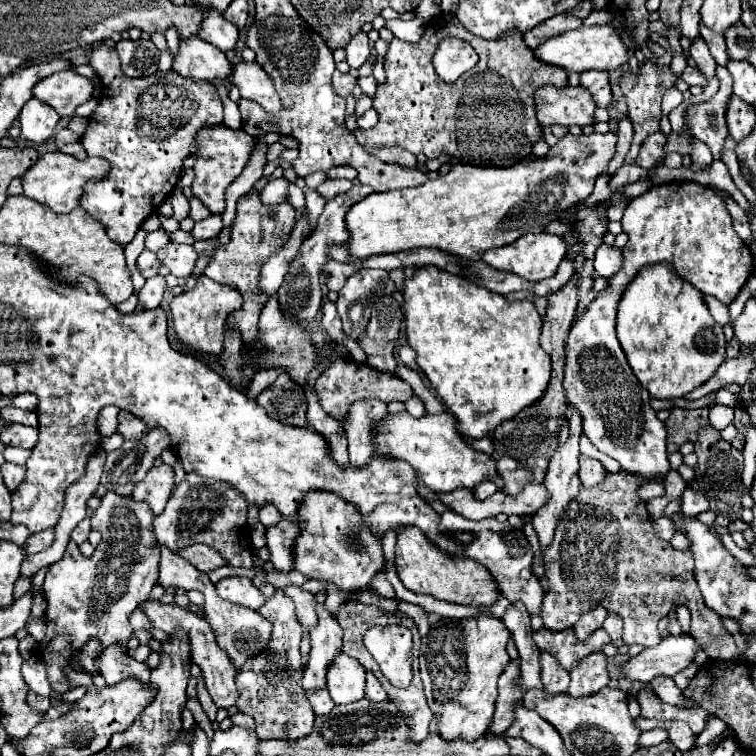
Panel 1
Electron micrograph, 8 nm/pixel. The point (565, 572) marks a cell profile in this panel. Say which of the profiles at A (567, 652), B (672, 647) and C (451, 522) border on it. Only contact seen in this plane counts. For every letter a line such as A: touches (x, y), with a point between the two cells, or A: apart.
A: touches (558, 630)
B: touches (654, 646)
C: touches (542, 602)

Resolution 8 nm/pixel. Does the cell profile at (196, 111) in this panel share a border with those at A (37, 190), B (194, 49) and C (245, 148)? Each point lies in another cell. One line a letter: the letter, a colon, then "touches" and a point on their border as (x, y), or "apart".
A: touches (96, 180)
B: touches (188, 77)
C: touches (197, 132)

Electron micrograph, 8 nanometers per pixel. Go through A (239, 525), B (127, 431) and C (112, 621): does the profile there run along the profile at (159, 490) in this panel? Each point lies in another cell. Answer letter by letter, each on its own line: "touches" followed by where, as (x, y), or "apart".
A: touches (167, 500)
B: apart
C: touches (145, 503)

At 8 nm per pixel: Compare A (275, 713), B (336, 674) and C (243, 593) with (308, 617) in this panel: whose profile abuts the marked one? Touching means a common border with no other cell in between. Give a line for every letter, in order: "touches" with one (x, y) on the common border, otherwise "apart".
A: touches (295, 609)
B: apart
C: apart

